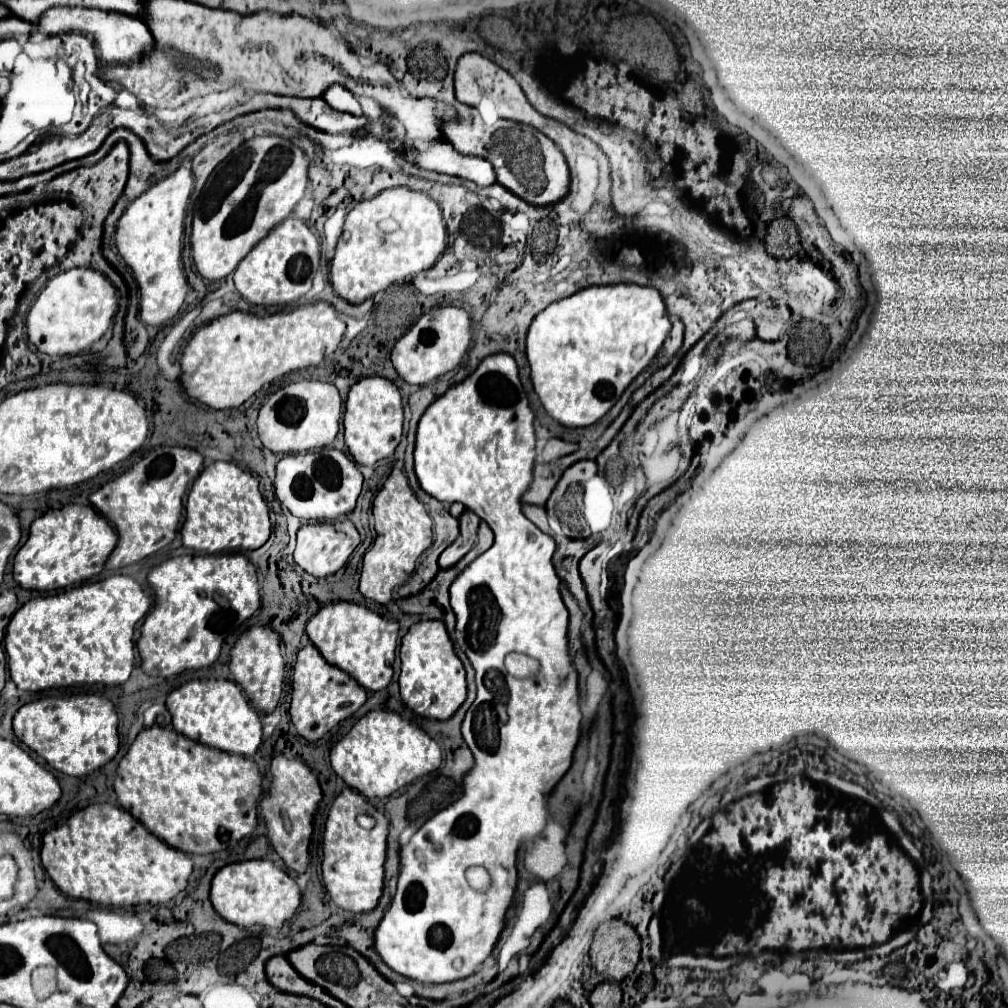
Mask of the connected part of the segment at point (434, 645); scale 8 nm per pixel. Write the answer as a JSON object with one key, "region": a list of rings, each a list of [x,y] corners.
{"region":[[[422,620],[412,624],[400,642],[400,696],[416,714],[448,720],[466,700],[466,670],[454,652],[442,620]]]}

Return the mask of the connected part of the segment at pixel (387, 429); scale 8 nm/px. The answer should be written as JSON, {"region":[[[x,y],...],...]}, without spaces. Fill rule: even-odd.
{"region":[[[370,376],[356,382],[348,392],[346,412],[344,412],[344,442],[352,458],[358,464],[372,466],[374,462],[392,456],[396,446],[400,444],[402,420],[404,420],[402,398],[400,398],[400,390],[392,380]]]}

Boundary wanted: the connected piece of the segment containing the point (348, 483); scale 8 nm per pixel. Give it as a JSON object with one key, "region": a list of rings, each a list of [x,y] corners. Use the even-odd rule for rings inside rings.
{"region":[[[330,446],[316,452],[288,454],[276,464],[274,492],[278,502],[300,520],[336,520],[350,514],[362,490],[362,474],[356,462]]]}

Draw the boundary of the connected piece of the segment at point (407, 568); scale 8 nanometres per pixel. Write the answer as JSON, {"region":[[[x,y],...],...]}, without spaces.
{"region":[[[398,468],[390,472],[382,490],[376,494],[372,514],[376,540],[374,546],[364,554],[360,592],[378,604],[388,604],[394,586],[402,586],[402,582],[410,578],[416,568],[418,556],[428,550],[432,542],[432,518],[426,514],[426,508],[422,506],[422,502],[418,502],[406,482],[406,476]]]}

